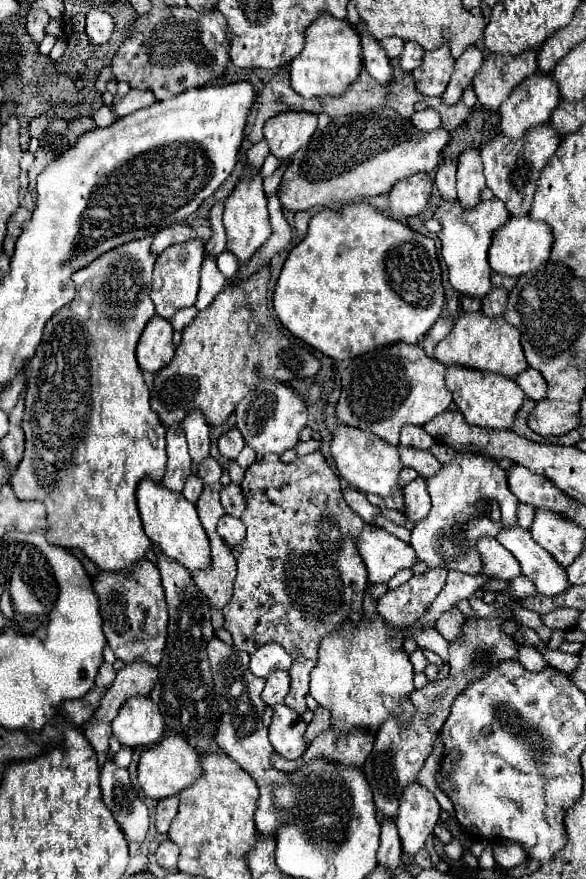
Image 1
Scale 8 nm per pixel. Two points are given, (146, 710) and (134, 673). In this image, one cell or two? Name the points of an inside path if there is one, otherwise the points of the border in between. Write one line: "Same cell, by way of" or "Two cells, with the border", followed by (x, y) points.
Two cells, with the border (111, 723), (116, 718), (122, 705), (130, 697), (135, 697), (136, 695), (148, 696)

